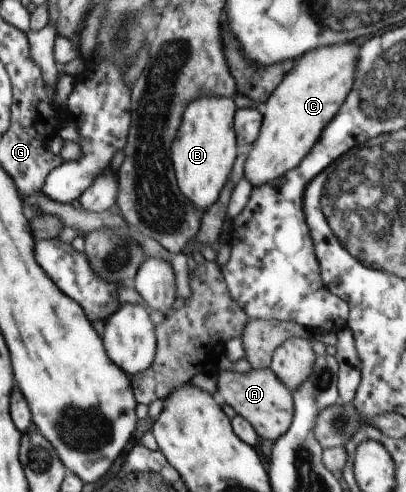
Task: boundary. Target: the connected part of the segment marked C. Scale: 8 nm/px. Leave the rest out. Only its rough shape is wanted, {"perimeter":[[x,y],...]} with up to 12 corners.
{"perimeter":[[359,45],[298,58],[262,112],[244,177],[277,181],[353,87]]}

